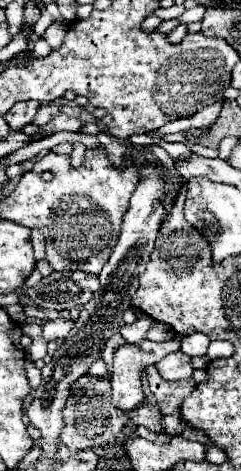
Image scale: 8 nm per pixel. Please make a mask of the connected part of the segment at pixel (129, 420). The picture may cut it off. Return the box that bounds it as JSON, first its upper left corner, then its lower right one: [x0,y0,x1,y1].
[62,376,162,452]

